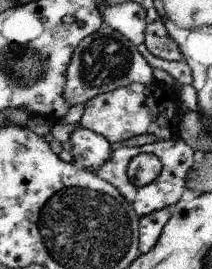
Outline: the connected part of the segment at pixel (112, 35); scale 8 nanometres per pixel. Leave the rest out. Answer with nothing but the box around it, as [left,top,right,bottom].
[64,24,154,107]

